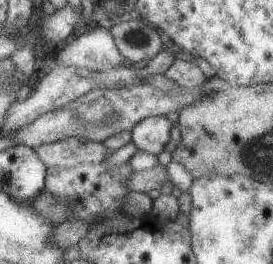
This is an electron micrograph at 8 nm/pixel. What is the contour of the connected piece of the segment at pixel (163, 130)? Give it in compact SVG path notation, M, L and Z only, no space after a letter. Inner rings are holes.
M151 116L139 123L132 131L132 139L140 150L161 155L173 141L177 123L166 116Z

